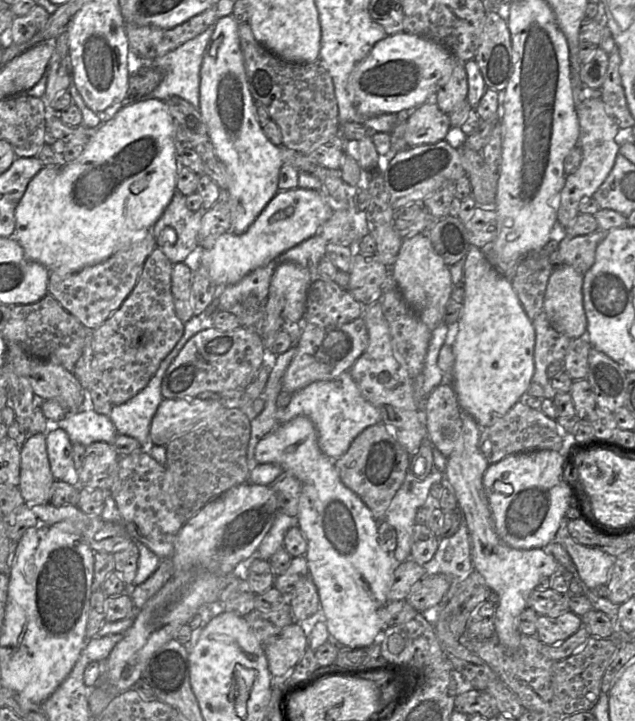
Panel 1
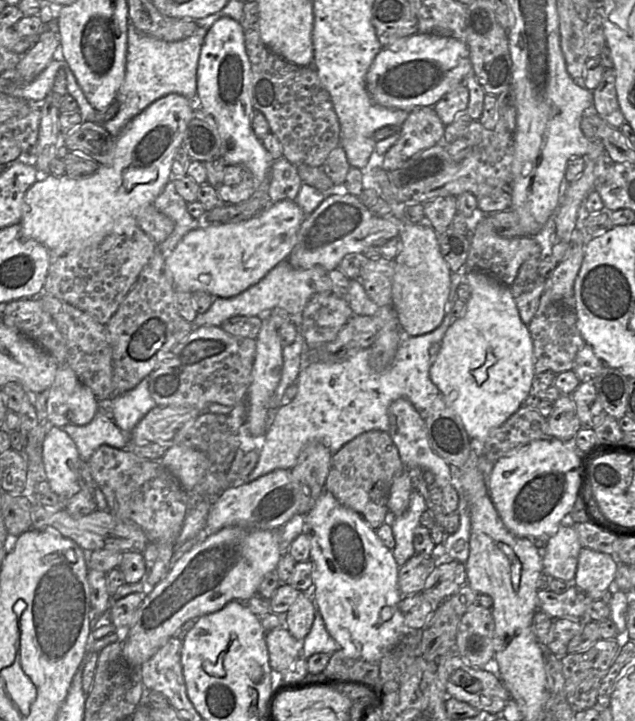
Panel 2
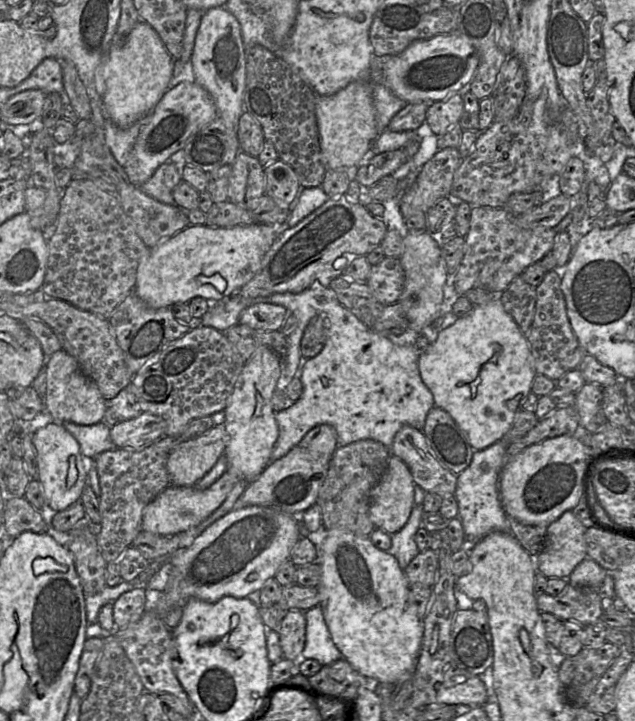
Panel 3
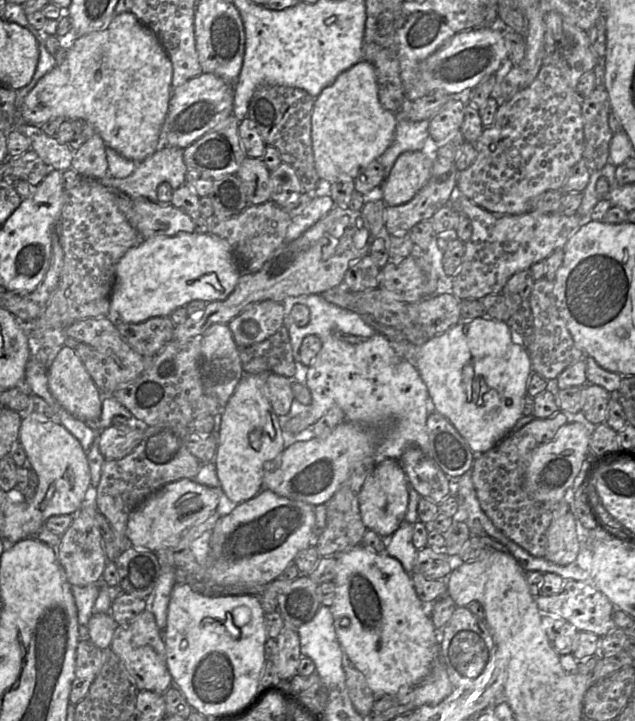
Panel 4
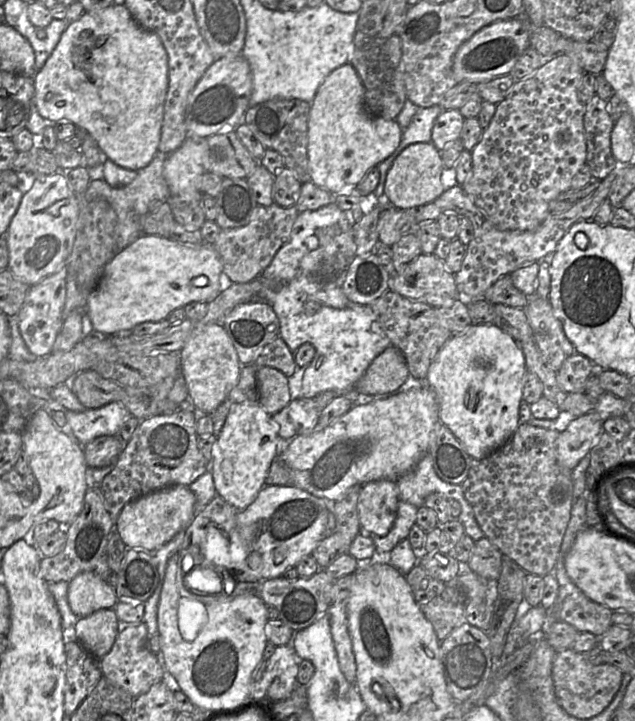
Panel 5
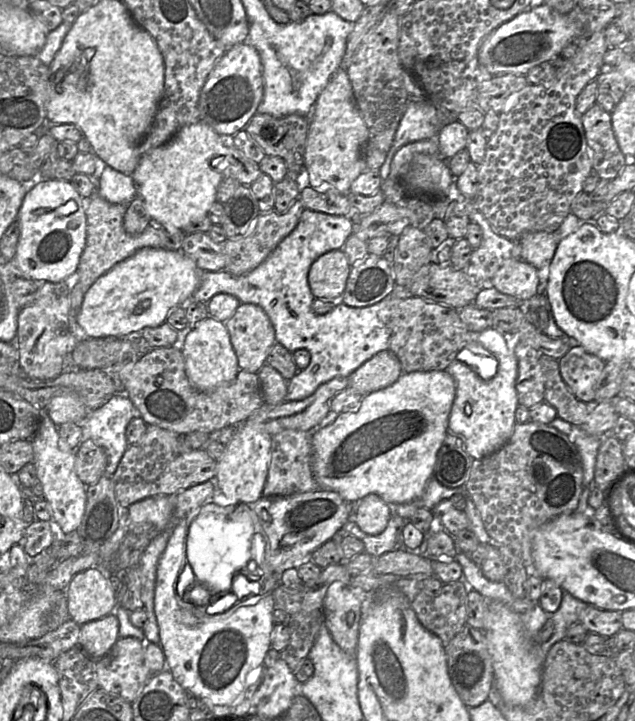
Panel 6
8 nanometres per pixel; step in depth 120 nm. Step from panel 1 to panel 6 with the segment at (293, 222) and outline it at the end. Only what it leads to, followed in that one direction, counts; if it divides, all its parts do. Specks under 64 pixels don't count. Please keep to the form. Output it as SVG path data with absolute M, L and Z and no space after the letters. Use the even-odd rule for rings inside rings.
M141 248L95 281L84 295L76 322L89 338L126 337L131 333L140 333L146 327L157 327L166 322L175 307L186 305L200 284L202 272L182 250Z

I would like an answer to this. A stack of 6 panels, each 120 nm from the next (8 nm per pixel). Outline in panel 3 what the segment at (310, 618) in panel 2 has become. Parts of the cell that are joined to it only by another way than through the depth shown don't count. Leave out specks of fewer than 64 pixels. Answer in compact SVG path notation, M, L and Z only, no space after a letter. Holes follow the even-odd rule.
M290 610L284 614L278 629L283 659L298 662L302 657L306 641L306 619L301 610Z

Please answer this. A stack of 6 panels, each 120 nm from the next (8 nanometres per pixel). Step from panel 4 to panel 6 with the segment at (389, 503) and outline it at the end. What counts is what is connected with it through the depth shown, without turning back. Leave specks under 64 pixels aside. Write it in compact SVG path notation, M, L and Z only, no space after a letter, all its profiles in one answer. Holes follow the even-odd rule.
M368 494L353 507L353 521L368 535L381 534L393 514L393 507L376 494Z

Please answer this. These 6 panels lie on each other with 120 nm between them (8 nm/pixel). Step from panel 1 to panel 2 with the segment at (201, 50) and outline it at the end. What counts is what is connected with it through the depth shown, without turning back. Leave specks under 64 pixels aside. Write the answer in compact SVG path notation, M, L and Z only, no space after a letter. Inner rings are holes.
M129 22L126 72L116 96L119 110L112 119L102 124L113 137L118 136L151 103L170 93L180 94L197 104L197 68L207 31L199 27L192 36L169 42L140 32Z

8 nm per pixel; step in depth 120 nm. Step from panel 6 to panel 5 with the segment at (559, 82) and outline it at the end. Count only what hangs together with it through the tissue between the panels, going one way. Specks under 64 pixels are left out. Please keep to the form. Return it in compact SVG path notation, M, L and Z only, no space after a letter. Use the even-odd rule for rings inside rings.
M559 55L531 76L516 81L507 97L497 104L488 128L471 151L472 174L461 186L498 230L531 231L541 225L550 215L551 201L571 188L573 177L586 163L585 104L578 98L578 87L584 74L576 57Z

